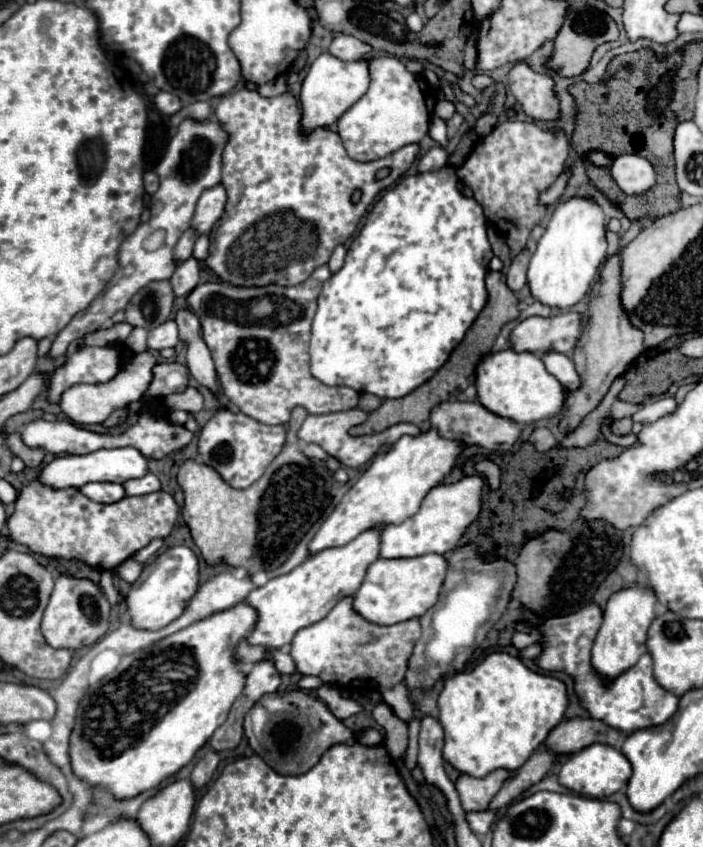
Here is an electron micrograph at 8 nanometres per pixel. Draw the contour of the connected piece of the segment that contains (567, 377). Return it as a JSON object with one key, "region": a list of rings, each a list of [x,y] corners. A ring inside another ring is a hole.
{"region":[[[543,353],[543,363],[547,367],[547,371],[551,375],[557,377],[557,381],[565,387],[565,389],[577,389],[579,387],[579,375],[575,371],[575,365],[571,361],[571,357],[567,357],[565,353]]]}

